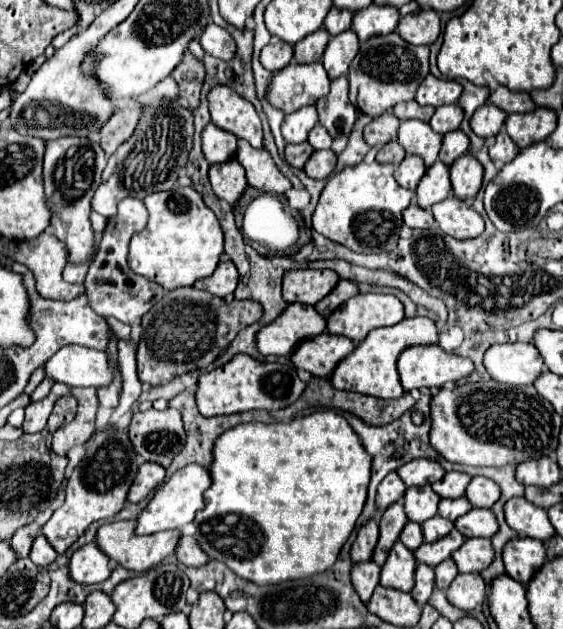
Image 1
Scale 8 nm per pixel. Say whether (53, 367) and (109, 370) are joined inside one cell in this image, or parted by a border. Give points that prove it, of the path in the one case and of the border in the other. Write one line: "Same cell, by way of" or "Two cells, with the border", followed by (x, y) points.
Same cell, by way of (82, 378)

